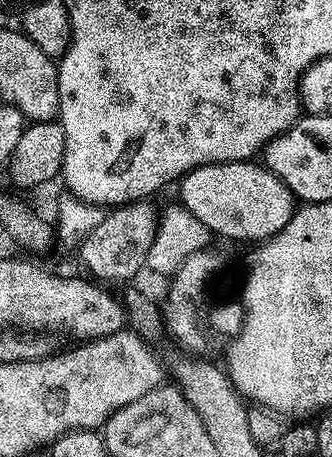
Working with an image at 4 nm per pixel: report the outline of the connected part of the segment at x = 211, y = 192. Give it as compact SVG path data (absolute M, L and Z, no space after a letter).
M251 160L197 166L181 177L178 188L178 203L199 218L212 234L227 240L262 242L276 236L291 221L297 207L289 186L262 163Z

